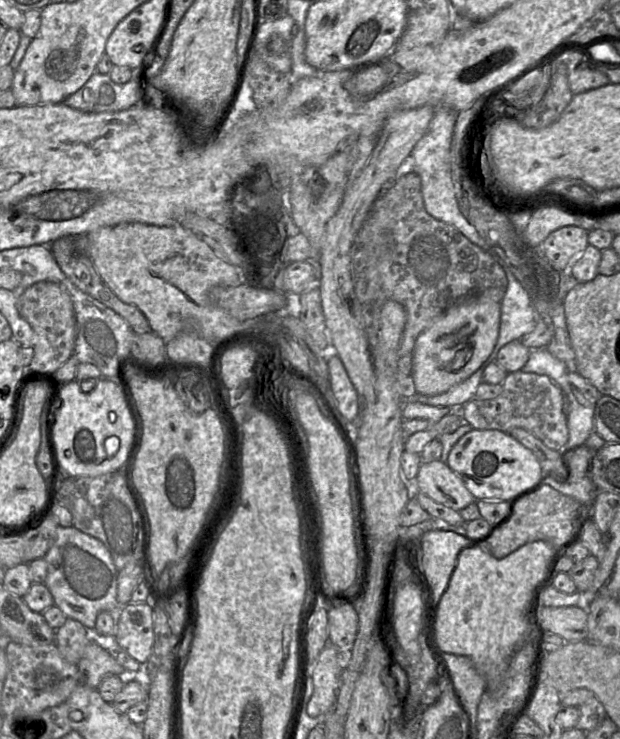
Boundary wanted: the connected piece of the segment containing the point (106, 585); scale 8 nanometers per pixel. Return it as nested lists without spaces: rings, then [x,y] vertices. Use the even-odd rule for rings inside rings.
[[[59,525],[56,531],[56,540],[43,558],[48,566],[48,574],[44,585],[49,589],[54,605],[67,618],[79,621],[93,633],[98,614],[102,611],[108,611],[114,617],[117,631],[118,616],[122,607],[117,601],[118,570],[114,565],[110,552],[99,539],[78,530],[74,526],[62,527]]]

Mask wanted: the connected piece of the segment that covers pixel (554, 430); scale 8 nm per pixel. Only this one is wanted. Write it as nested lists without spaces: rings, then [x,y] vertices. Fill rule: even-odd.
[[[510,372],[502,382],[500,395],[489,400],[474,397],[460,408],[460,413],[475,429],[495,429],[510,433],[514,428],[524,428],[556,451],[561,450],[568,441],[564,395],[560,387],[543,374]]]

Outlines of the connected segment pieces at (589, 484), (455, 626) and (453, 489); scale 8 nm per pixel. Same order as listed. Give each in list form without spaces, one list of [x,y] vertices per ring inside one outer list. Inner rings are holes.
[[[582,444],[563,452],[562,458],[568,469],[567,479],[557,481],[545,476],[536,486],[548,485],[582,505],[593,505],[598,490],[591,479],[590,463],[596,451]]]
[[[538,540],[524,544],[502,559],[493,557],[479,546],[460,551],[448,586],[435,607],[435,640],[441,651],[468,657],[485,677],[487,687],[497,687],[510,664],[510,659],[531,634],[525,613],[535,585],[544,577],[554,548]]]
[[[440,459],[422,462],[416,479],[420,491],[456,511],[477,501],[462,478]]]

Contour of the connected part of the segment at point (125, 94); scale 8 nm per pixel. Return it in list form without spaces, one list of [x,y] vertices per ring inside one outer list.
[[[141,67],[132,70],[132,78],[123,84],[111,80],[108,74],[94,72],[88,81],[62,102],[73,109],[87,113],[118,112],[138,104],[138,99],[147,94],[147,84],[140,72]]]

